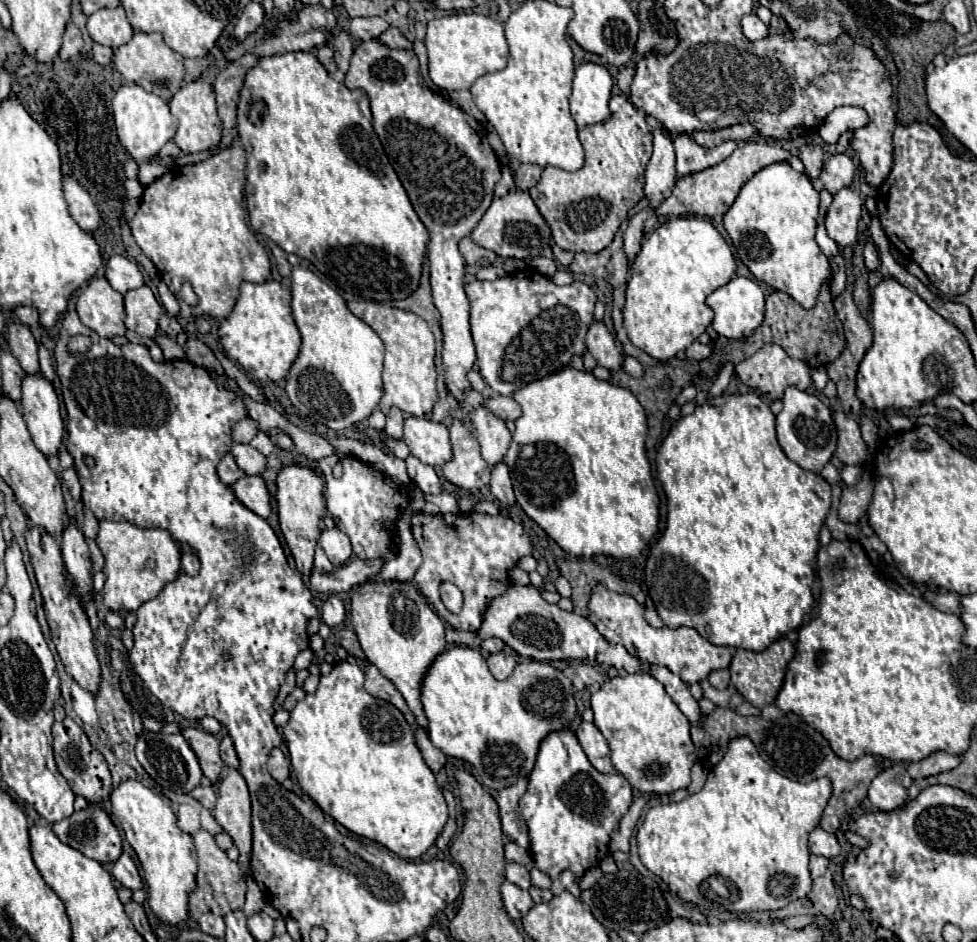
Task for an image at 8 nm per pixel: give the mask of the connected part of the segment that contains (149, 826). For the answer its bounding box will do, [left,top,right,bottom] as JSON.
[111,780,195,924]

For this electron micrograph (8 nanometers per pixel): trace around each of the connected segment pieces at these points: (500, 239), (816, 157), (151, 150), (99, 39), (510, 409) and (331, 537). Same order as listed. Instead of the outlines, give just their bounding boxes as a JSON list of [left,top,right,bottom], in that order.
[[471,190,551,258],[797,144,825,180],[113,84,177,160],[87,6,133,50],[483,396,521,422],[319,526,351,568]]

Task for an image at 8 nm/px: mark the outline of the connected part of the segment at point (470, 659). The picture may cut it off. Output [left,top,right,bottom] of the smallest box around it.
[421,646,577,790]

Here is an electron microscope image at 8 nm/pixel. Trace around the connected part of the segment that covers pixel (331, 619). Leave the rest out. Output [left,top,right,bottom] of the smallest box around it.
[321,596,345,626]

